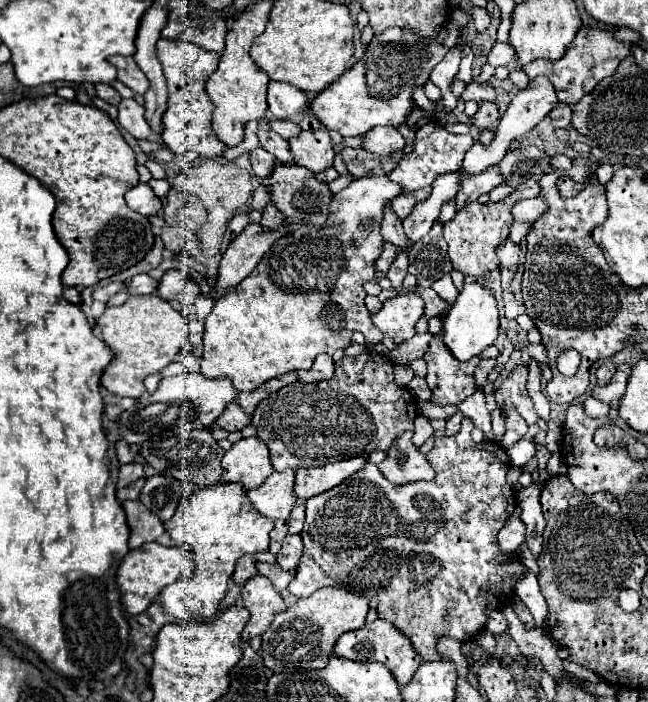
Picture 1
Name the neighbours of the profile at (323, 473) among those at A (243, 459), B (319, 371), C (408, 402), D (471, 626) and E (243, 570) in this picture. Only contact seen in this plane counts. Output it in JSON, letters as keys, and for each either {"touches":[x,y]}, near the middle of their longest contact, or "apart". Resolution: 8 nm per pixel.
{"A":"apart","B":"apart","C":{"touches":[331,463]},"D":{"touches":[338,483]},"E":"apart"}

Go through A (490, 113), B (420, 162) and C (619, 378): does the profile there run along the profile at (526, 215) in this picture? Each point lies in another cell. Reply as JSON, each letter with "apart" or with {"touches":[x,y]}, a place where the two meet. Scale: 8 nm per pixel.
{"A":"apart","B":"apart","C":"apart"}

